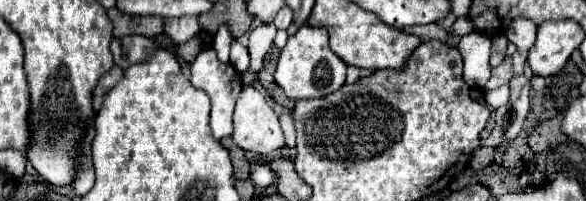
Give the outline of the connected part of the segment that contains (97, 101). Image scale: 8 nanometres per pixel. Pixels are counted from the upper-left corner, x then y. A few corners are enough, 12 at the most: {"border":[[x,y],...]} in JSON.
{"border":[[112,67],[94,89],[94,111],[100,111],[104,95],[124,77]]}

